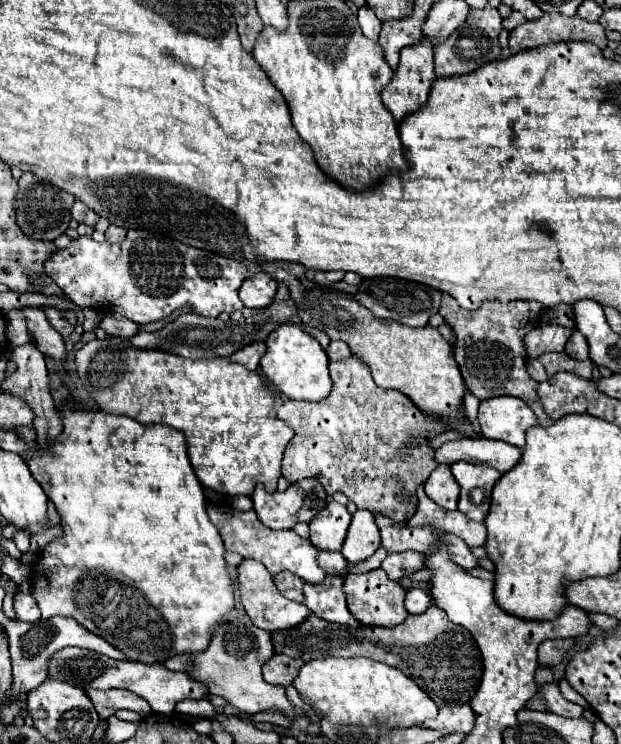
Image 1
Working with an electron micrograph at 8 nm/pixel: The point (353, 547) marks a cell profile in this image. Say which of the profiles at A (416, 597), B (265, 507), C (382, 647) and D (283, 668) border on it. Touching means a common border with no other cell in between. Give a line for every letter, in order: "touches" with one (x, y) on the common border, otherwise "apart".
A: apart
B: apart
C: apart
D: apart

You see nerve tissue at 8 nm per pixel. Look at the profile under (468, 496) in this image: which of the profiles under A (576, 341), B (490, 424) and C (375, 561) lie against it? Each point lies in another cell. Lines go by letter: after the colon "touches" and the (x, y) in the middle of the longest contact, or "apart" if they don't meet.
A: apart
B: apart
C: apart

